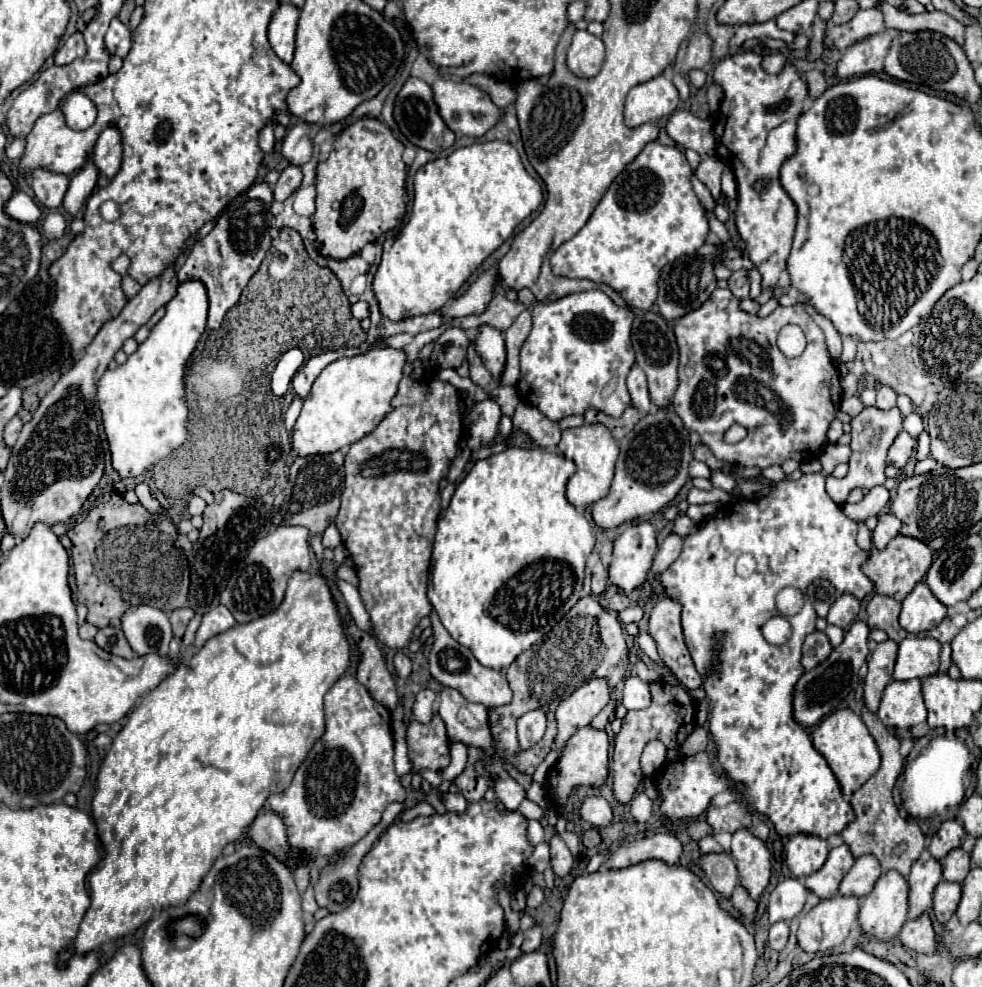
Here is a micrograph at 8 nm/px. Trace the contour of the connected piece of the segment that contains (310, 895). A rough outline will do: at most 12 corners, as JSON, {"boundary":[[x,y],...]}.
{"boundary":[[312,886],[302,894],[302,910],[314,914],[318,910]]}

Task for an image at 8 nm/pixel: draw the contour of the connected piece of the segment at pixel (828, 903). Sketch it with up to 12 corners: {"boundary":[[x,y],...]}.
{"boundary":[[856,896],[820,900],[798,926],[798,946],[840,946],[858,916]]}

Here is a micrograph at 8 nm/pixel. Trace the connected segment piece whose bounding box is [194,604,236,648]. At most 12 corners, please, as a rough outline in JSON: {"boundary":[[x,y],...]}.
{"boundary":[[226,606],[202,616],[194,646],[202,648],[212,636],[236,624]]}

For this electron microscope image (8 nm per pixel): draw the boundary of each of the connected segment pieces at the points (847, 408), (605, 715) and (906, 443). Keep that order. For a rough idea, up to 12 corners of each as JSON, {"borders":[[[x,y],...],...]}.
{"borders":[[[857,395],[841,401],[840,411],[852,418],[864,405]],[[612,694],[604,710],[592,720],[594,728],[604,728],[616,710],[616,698]],[[900,432],[888,452],[888,464],[904,468],[918,442]]]}

